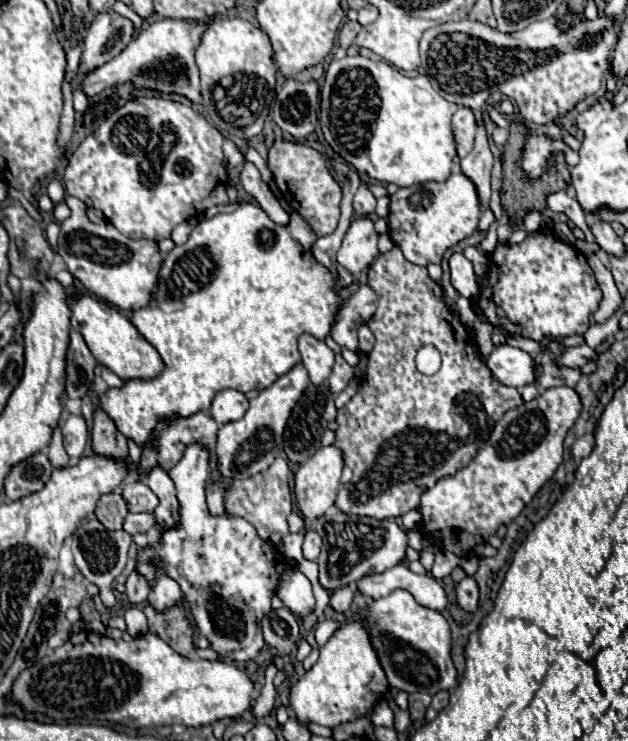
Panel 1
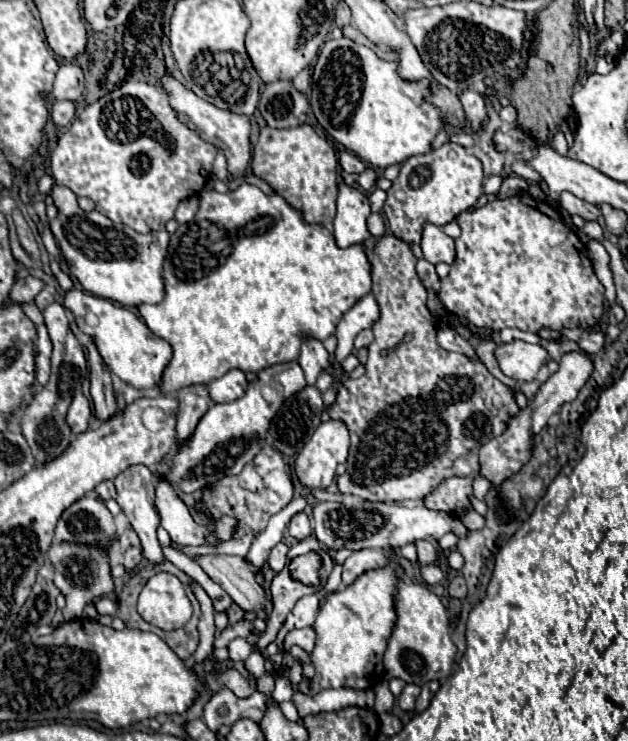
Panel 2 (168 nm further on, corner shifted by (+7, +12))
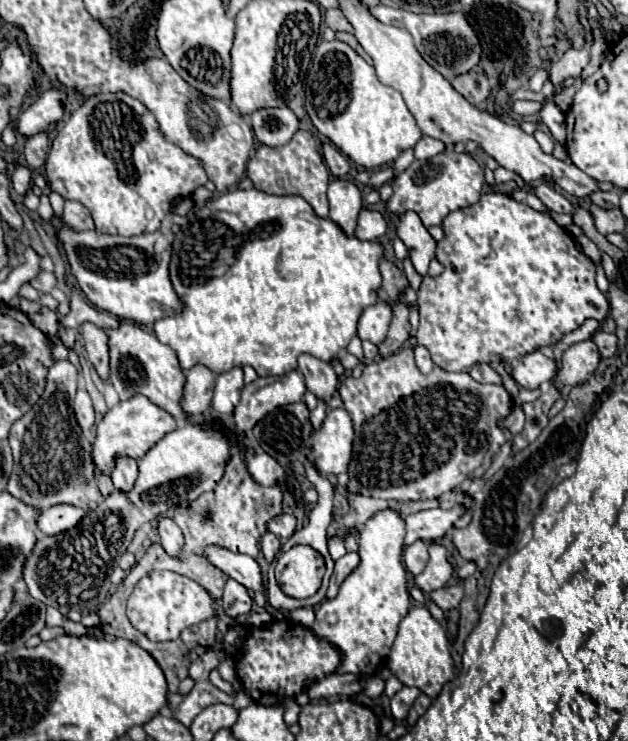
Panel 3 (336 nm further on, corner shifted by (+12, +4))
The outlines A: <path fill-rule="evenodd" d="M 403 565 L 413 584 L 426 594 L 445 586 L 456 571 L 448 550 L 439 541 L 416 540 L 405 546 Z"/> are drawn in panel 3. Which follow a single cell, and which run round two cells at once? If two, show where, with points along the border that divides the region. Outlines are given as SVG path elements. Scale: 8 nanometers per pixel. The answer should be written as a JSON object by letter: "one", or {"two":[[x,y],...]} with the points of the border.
{"A":{"two":[[429,543],[426,566],[418,575],[412,577]]}}

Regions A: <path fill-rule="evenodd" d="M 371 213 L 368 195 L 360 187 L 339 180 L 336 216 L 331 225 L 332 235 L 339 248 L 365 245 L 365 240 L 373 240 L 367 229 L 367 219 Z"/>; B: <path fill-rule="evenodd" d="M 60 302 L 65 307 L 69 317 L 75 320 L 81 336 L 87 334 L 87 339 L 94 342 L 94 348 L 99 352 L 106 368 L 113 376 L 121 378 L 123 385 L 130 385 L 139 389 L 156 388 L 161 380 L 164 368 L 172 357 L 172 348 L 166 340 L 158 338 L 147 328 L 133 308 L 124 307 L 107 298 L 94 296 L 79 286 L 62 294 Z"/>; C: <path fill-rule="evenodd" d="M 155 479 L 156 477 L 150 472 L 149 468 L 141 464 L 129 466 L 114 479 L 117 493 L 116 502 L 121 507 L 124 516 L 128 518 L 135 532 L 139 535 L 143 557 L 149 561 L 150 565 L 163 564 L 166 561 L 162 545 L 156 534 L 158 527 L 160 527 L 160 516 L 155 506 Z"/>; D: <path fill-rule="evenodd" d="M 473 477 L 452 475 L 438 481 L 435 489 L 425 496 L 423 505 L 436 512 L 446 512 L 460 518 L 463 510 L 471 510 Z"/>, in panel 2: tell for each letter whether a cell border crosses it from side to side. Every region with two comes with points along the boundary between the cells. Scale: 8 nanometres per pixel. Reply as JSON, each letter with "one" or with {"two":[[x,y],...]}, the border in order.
{"A":"one","B":"one","C":"one","D":"one"}

